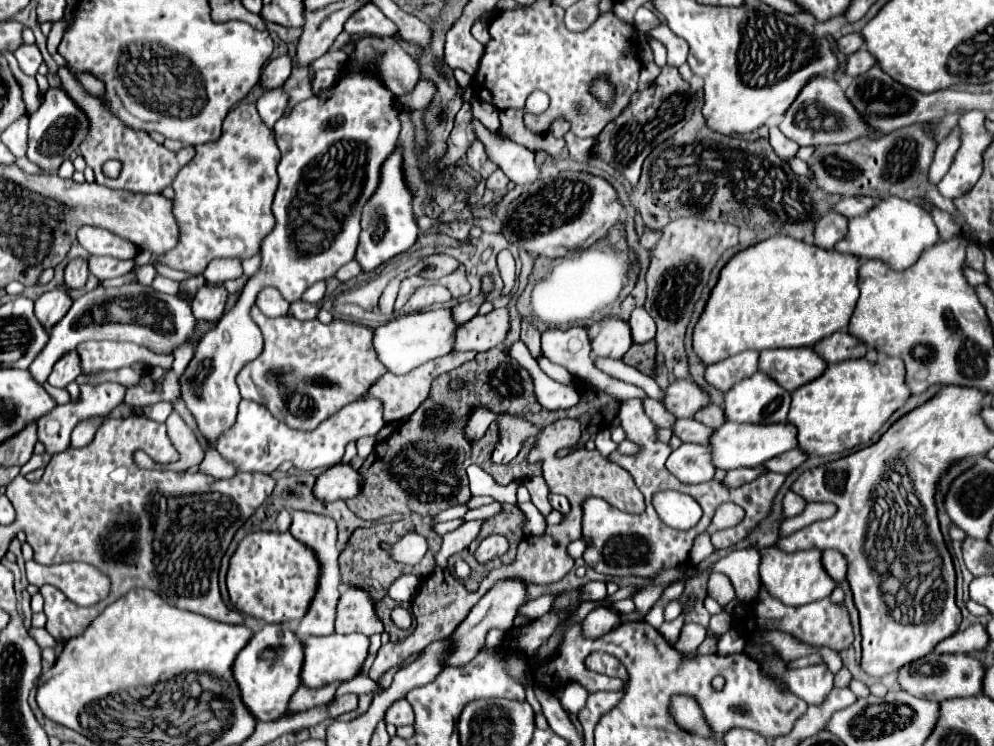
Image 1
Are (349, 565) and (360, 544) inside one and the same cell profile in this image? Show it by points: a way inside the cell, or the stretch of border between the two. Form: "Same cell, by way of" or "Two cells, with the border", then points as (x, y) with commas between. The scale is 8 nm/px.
Same cell, by way of (348, 553)

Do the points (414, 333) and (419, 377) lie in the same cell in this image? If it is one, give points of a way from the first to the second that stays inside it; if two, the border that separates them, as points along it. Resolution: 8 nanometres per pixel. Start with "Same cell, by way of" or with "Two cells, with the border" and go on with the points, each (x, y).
Two cells, with the border (387, 373), (404, 375), (414, 370), (414, 368), (428, 363), (430, 360), (435, 360), (451, 353)

